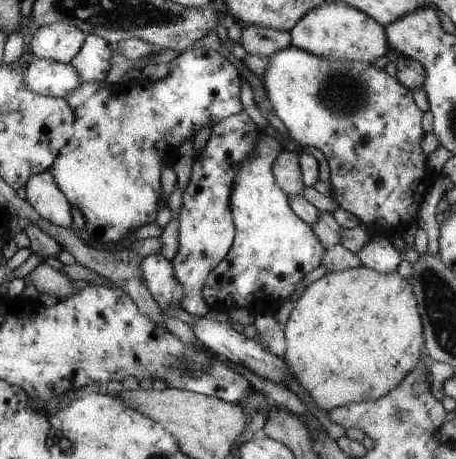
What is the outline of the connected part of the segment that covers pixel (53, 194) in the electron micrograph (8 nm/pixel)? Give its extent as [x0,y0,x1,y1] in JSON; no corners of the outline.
[24,170,72,227]

